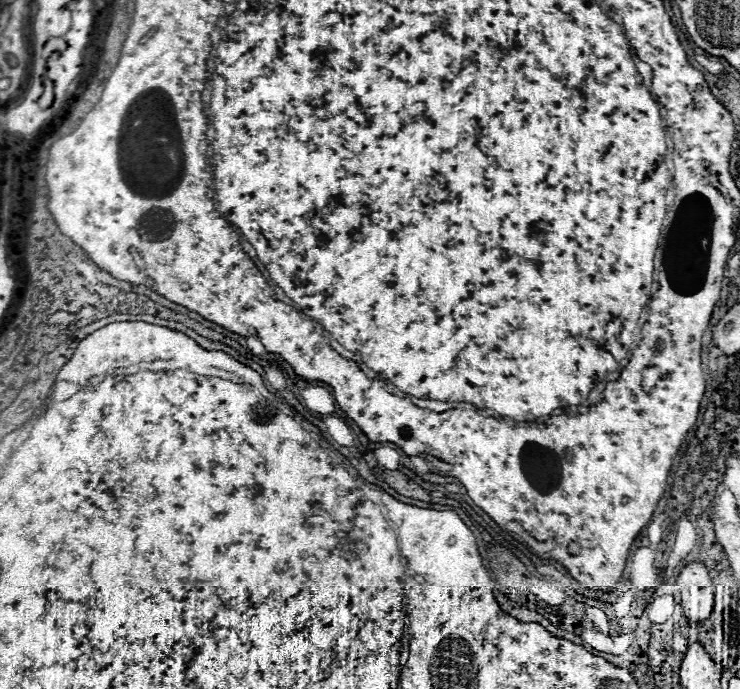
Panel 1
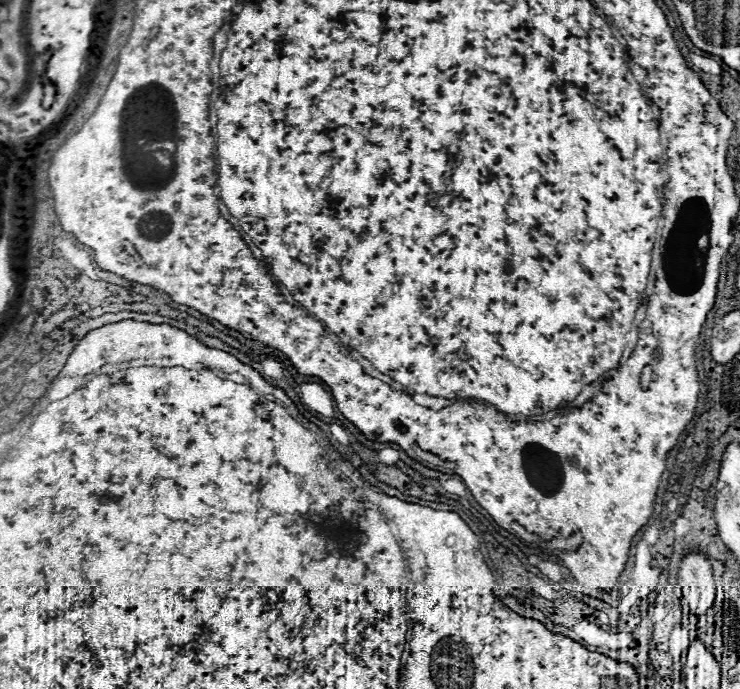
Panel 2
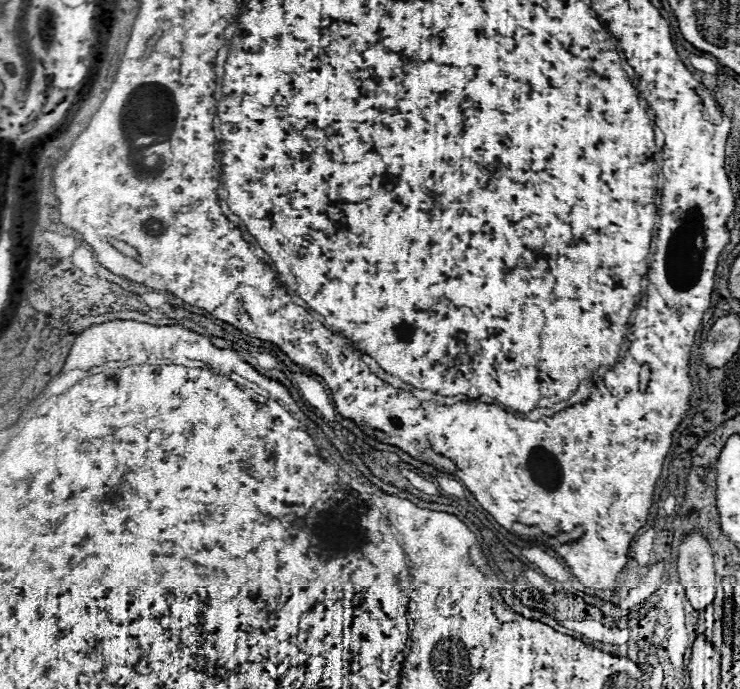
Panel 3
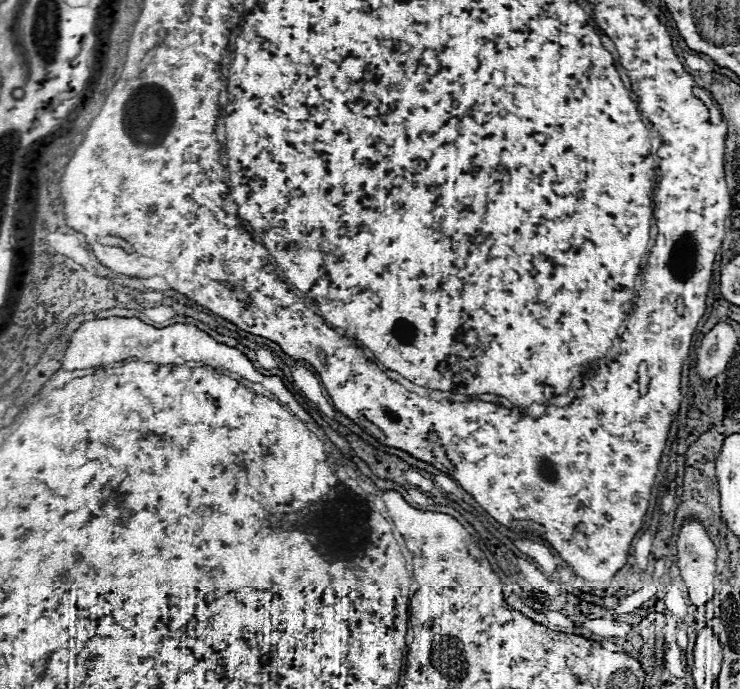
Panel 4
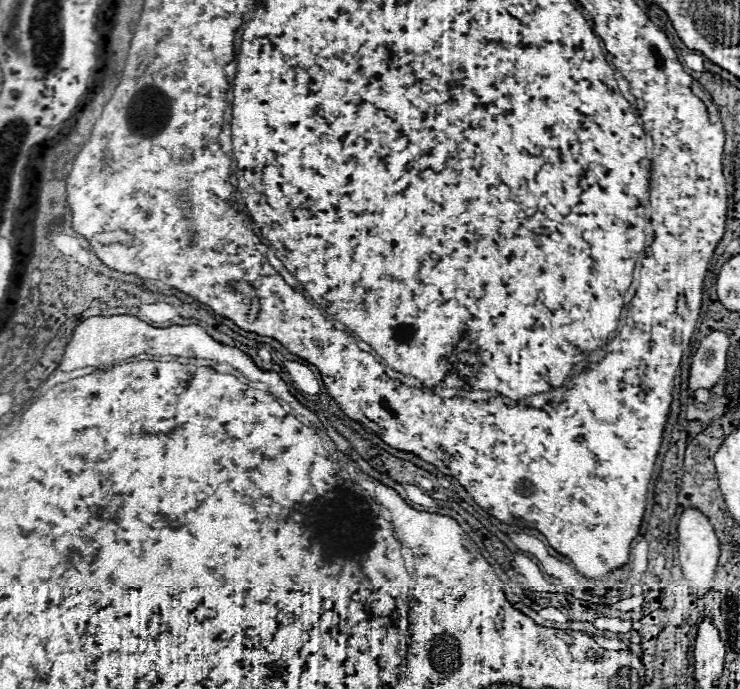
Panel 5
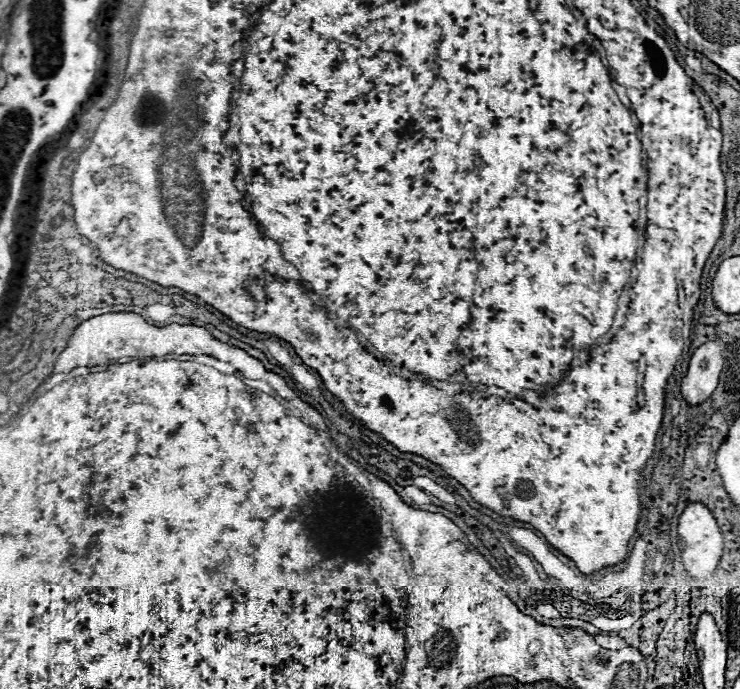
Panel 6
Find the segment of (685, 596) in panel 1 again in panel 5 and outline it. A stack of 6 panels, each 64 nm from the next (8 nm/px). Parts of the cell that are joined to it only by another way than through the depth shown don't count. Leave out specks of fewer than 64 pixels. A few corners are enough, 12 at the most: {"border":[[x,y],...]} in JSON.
{"border":[[688,508],[678,556],[696,598],[712,586],[720,546],[712,524]]}

